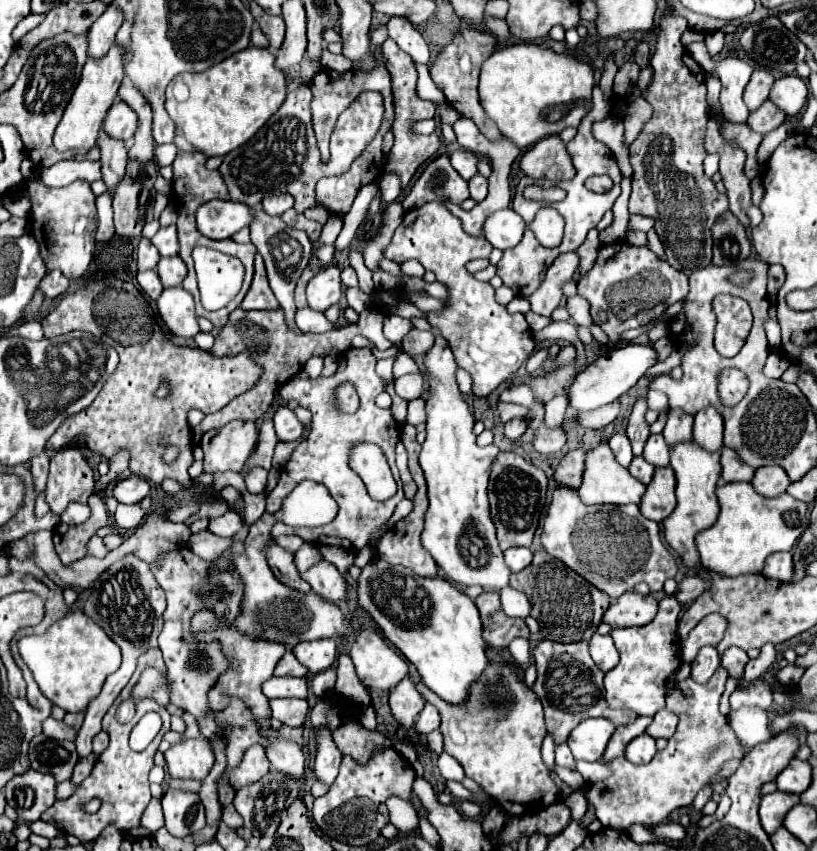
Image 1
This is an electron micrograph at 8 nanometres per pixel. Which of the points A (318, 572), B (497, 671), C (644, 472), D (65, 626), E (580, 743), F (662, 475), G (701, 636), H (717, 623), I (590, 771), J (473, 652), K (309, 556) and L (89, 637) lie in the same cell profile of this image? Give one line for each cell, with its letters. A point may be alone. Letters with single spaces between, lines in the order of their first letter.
A
B
C
D L
E
F
G H
I
J
K

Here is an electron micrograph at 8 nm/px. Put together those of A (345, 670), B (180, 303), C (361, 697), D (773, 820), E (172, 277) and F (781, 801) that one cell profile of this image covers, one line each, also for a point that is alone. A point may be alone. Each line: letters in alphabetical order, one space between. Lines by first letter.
A C
B
D F
E

